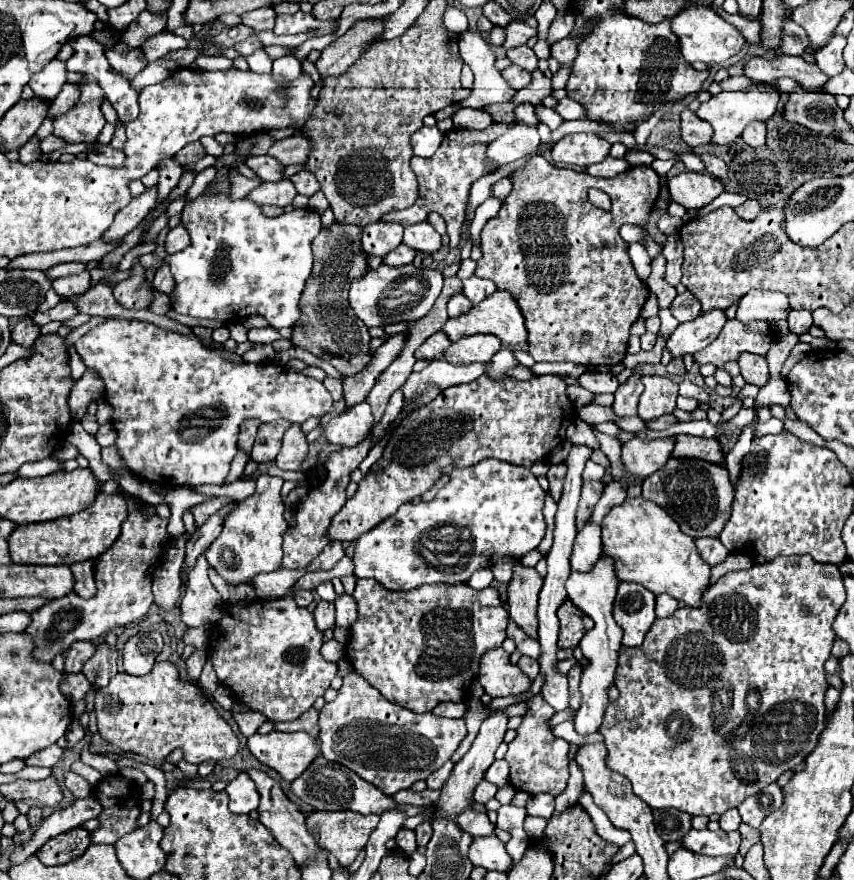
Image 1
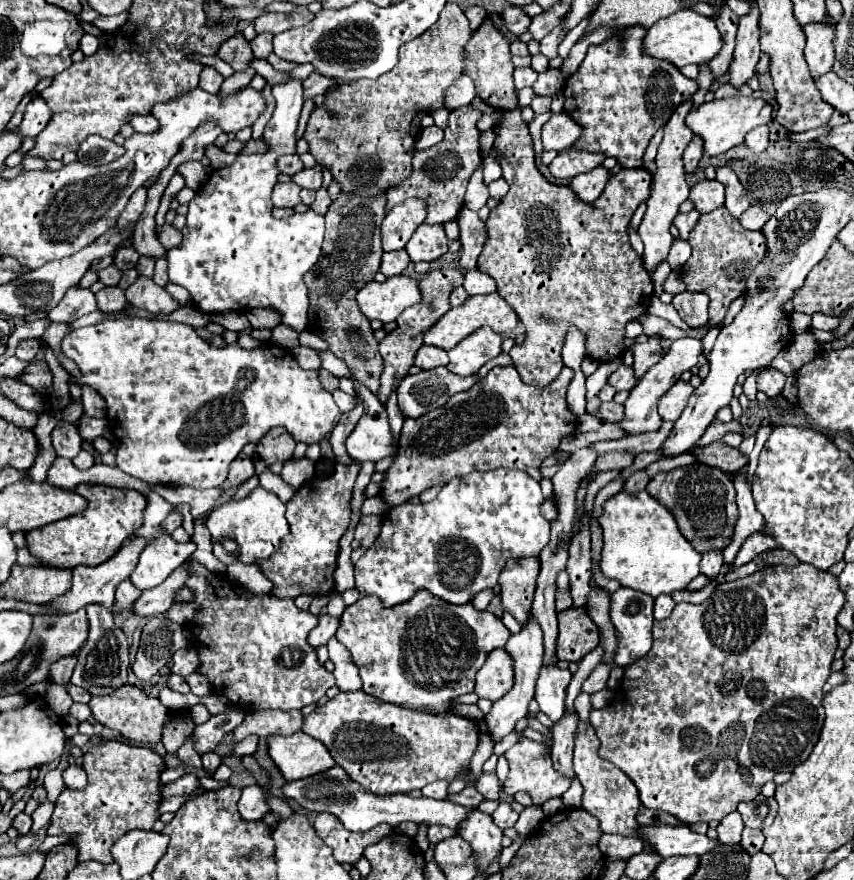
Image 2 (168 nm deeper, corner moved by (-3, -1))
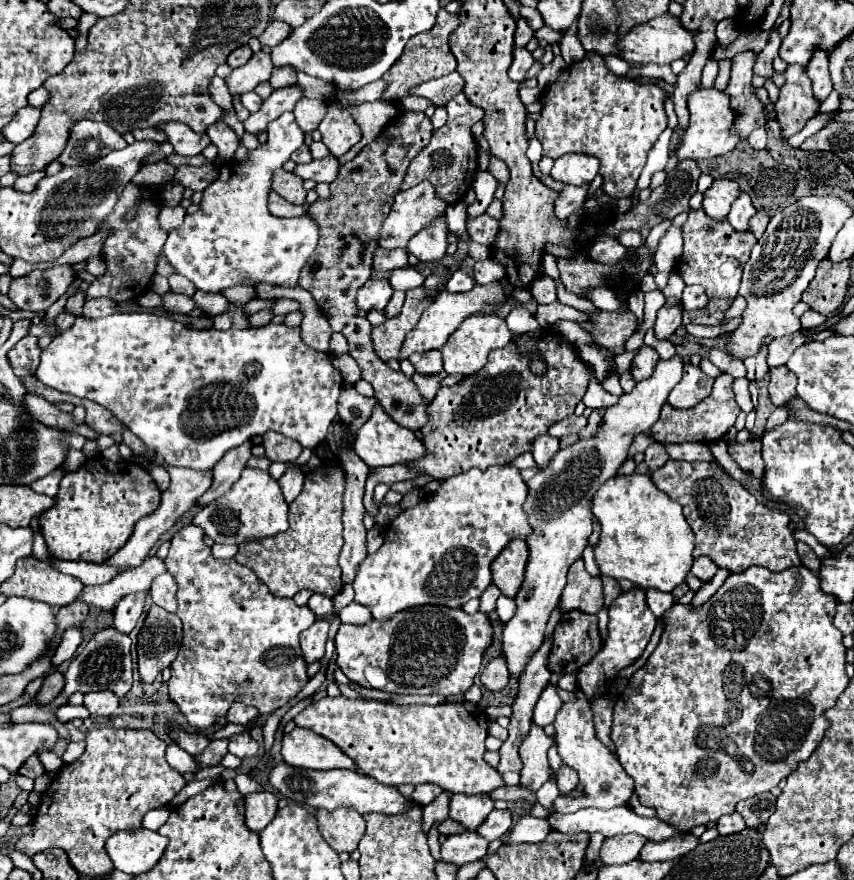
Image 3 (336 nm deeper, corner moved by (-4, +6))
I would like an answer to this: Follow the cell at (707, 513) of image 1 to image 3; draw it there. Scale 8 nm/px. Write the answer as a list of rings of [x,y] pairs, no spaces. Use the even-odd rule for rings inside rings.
[[[668,460],[668,464],[650,476],[664,494],[680,502],[684,508],[684,518],[696,536],[694,558],[708,556],[718,568],[724,568],[730,574],[744,572],[750,566],[764,566],[772,572],[782,572],[802,564],[796,552],[796,540],[788,526],[788,514],[760,504],[718,464]]]

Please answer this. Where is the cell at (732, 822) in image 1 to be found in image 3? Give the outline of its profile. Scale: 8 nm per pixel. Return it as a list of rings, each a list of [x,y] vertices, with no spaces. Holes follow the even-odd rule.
[[[732,812],[728,816],[722,816],[718,822],[716,822],[716,830],[720,832],[720,836],[728,836],[728,834],[736,834],[736,832],[742,832],[746,828],[746,822],[744,818],[738,814],[738,812]]]

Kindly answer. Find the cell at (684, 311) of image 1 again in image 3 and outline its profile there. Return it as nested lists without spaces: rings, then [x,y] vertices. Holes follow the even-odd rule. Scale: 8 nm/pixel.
[[[686,286],[684,296],[682,296],[682,304],[684,304],[686,310],[704,308],[706,302],[708,302],[708,296],[706,296],[704,288],[700,288],[700,286]]]

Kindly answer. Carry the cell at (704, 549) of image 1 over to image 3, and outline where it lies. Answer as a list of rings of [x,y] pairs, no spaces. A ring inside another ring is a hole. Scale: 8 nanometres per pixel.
[[[698,558],[698,560],[694,560],[690,572],[696,578],[700,578],[702,582],[710,582],[716,574],[716,564],[712,564],[712,560],[708,560],[708,558]]]

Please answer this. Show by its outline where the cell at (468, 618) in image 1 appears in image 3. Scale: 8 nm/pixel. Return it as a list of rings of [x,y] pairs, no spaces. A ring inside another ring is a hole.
[[[420,606],[412,610],[404,610],[396,614],[392,620],[372,620],[366,626],[352,626],[352,624],[340,624],[340,630],[336,634],[336,664],[338,668],[350,678],[350,682],[368,688],[368,680],[364,676],[364,670],[372,664],[378,666],[388,682],[382,688],[384,692],[390,694],[462,694],[466,692],[474,676],[480,670],[482,664],[482,654],[492,642],[492,626],[486,614],[476,612],[476,614],[466,614],[464,610],[456,608],[436,608],[436,606]]]

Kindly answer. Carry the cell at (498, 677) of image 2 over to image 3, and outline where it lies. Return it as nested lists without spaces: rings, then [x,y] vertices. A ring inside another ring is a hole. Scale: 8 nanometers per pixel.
[[[504,658],[492,660],[492,662],[484,668],[484,672],[480,674],[480,680],[482,680],[484,688],[490,690],[490,692],[498,692],[498,690],[506,688],[506,686],[508,686],[508,680],[510,680],[510,672],[508,672],[508,668],[506,668]]]

